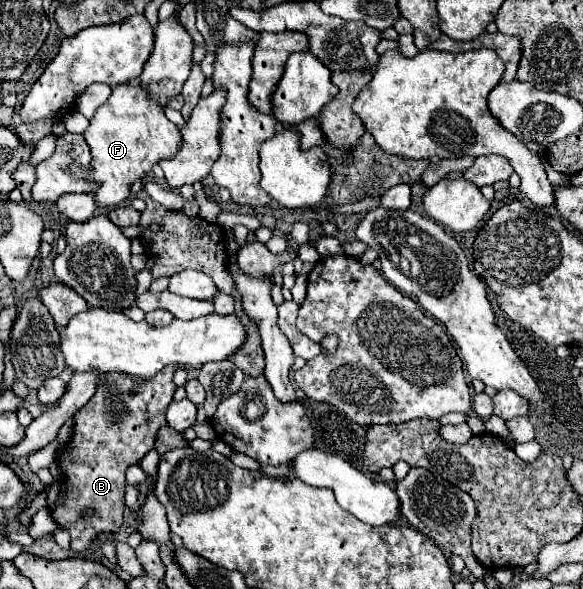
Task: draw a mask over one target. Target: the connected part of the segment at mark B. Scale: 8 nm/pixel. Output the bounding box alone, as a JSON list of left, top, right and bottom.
[53,367,177,551]

